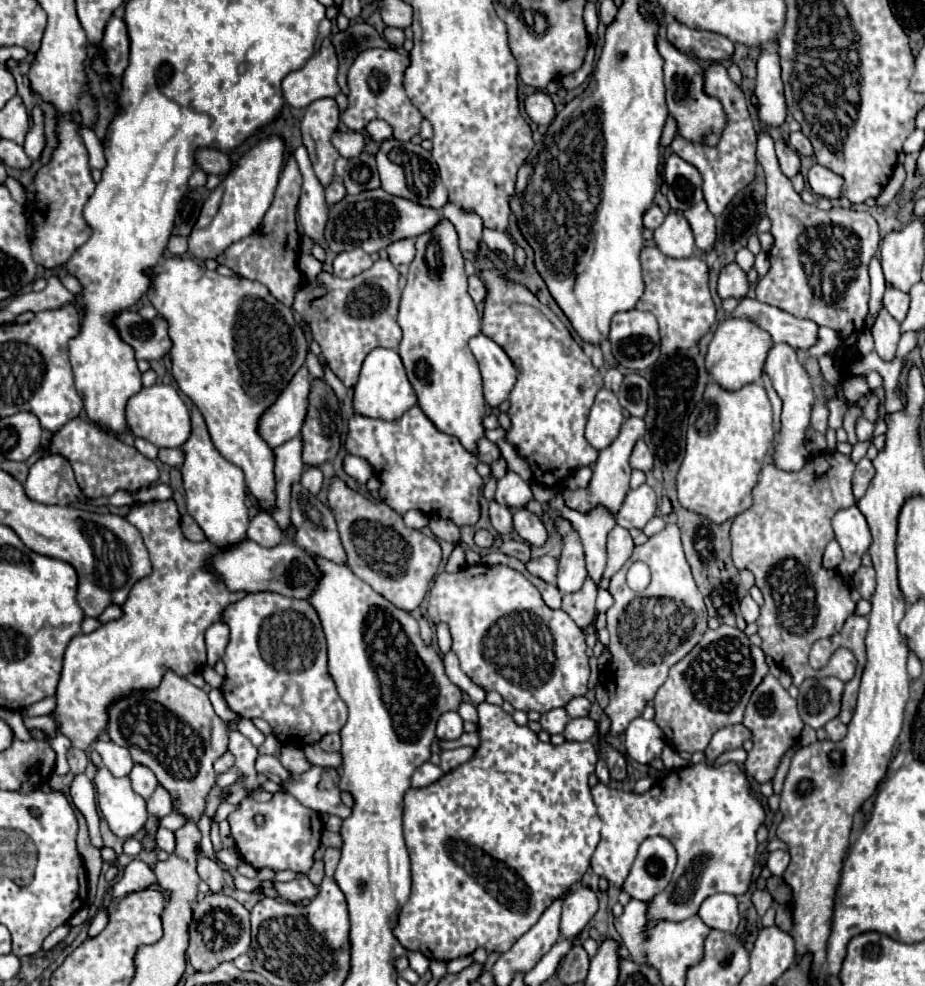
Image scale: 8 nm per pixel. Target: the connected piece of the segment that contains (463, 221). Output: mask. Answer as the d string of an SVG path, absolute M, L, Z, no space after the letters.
M446 203L442 207L444 217L456 227L460 249L476 253L478 241L482 239L482 219L476 213L464 213L456 203Z

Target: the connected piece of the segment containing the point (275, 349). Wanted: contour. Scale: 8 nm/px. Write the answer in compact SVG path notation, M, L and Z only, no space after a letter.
M170 257L170 259L164 259L162 261L162 271L160 271L160 263L154 267L152 275L152 285L150 285L150 291L152 295L146 293L148 301L154 305L154 309L160 313L162 319L166 319L168 323L168 335L170 335L170 341L172 341L172 347L170 347L170 361L172 361L172 375L180 387L180 391L184 395L188 395L192 399L192 403L198 407L198 411L204 415L204 421L208 425L208 431L210 431L210 437L216 445L216 449L222 453L224 459L228 459L230 463L238 465L242 471L244 471L244 477L246 477L246 485L248 485L248 491L262 503L262 507L266 511L272 511L272 499L274 499L274 453L272 449L264 443L264 439L260 437L258 433L258 419L260 415L276 401L276 397L280 395L280 391L290 383L290 379L294 377L294 373L304 365L304 357L306 357L306 351L308 351L308 341L306 341L306 335L304 331L298 327L296 319L294 319L294 313L290 307L286 307L284 303L280 303L270 291L268 287L264 287L262 283L258 281L250 281L250 279L236 279L236 277L224 277L216 271L210 271L206 269L204 265L196 263L194 259L182 259L182 257Z

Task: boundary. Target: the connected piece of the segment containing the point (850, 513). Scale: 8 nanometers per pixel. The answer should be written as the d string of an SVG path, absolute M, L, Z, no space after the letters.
M850 507L838 511L832 519L832 527L836 533L836 541L844 551L844 561L838 567L842 577L852 577L862 565L862 555L872 545L872 535L868 531L868 523L864 515L860 515L858 507Z

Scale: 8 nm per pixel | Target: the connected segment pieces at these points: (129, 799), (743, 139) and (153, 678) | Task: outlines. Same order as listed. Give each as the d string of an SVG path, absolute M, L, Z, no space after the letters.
M100 767L94 779L96 799L102 817L108 821L114 835L134 837L148 819L146 801L132 789L128 777L114 777L106 767Z
M712 63L708 69L704 69L704 93L710 97L716 97L726 113L726 127L720 135L720 141L716 145L704 145L704 143L694 143L684 139L682 135L676 135L670 143L672 151L676 155L680 155L684 161L692 163L702 179L704 179L704 199L708 203L708 209L714 215L720 215L724 211L724 207L732 201L732 197L746 189L756 173L756 129L754 129L754 121L750 117L748 111L748 103L744 97L744 91L728 77L726 67L722 63Z
M168 499L168 501L146 501L146 503L142 503L142 505L132 505L132 507L130 507L130 513L126 515L126 519L142 533L142 539L144 539L144 543L146 543L146 547L148 547L148 551L150 551L152 573L150 573L148 577L140 579L140 581L132 587L132 591L128 593L126 603L122 605L122 613L124 613L124 615L122 615L120 619L110 621L110 623L106 623L106 625L100 625L96 631L92 631L92 633L88 633L88 635L84 635L84 633L76 635L76 637L68 643L68 647L66 647L66 653L64 653L64 667L62 667L62 675L60 675L60 683L58 683L58 691L56 691L56 697L58 697L58 705L56 705L56 725L58 725L58 731L64 733L64 735L72 741L72 747L78 747L78 749L86 749L92 741L96 741L98 733L104 731L104 711L108 711L108 703L112 703L112 699L120 699L120 695L128 695L130 691L136 691L136 689L152 689L152 687L158 687L158 685L160 685L160 679L164 677L164 673L166 673L168 669L176 671L176 673L182 675L182 677L186 677L186 675L190 675L190 673L200 673L200 671L204 669L204 665L206 665L204 631L206 631L212 623L220 621L220 611L224 611L224 607L226 607L228 603L232 603L234 599L246 597L244 591L238 591L238 593L230 591L230 589L224 585L222 577L206 567L208 559L212 557L212 545L210 545L208 541L204 541L204 543L192 543L192 541L188 541L188 539L182 535L182 531L180 531L180 513L178 513L178 507L176 507L174 499Z

